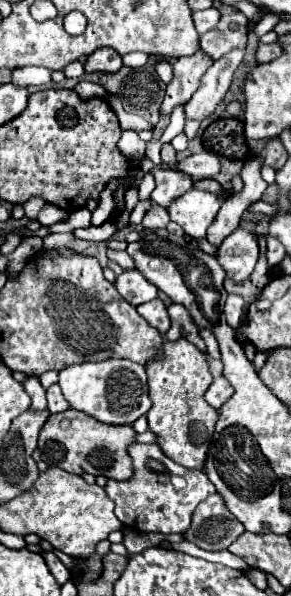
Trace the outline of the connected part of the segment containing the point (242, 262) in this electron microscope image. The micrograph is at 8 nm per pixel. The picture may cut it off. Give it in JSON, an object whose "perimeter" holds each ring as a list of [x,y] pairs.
{"perimeter":[[[237,228],[231,232],[227,240],[219,246],[217,260],[225,268],[225,272],[233,274],[235,282],[247,280],[247,276],[253,272],[255,264],[259,258],[259,244],[257,244],[257,234],[255,230],[247,228]]]}

